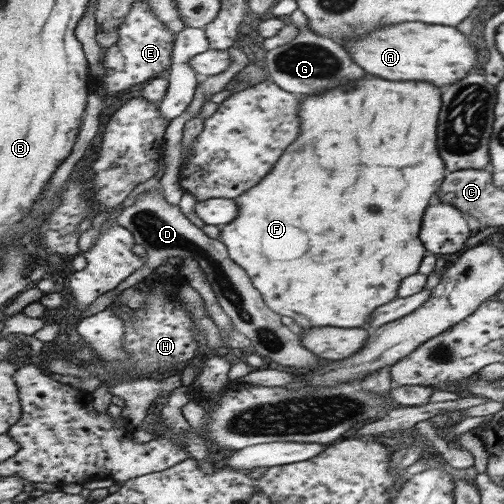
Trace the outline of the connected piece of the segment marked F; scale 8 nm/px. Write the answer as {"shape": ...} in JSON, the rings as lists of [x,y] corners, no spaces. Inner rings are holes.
{"shape":[[[363,78],[357,80],[353,86],[339,86],[329,90],[321,96],[301,96],[297,116],[305,116],[305,136],[297,140],[297,144],[289,146],[289,152],[280,158],[276,167],[268,176],[261,180],[257,187],[235,199],[241,208],[239,217],[233,222],[222,226],[220,240],[227,246],[229,256],[239,266],[243,267],[251,277],[253,284],[263,295],[267,306],[278,314],[293,318],[294,328],[321,328],[321,326],[335,326],[335,328],[362,328],[369,322],[370,315],[377,306],[387,304],[397,296],[399,282],[405,276],[417,273],[421,259],[427,252],[417,238],[421,214],[429,204],[431,192],[443,180],[443,162],[437,156],[435,148],[435,122],[439,114],[439,90],[431,84],[417,84],[417,82],[389,82],[381,78]]]}

